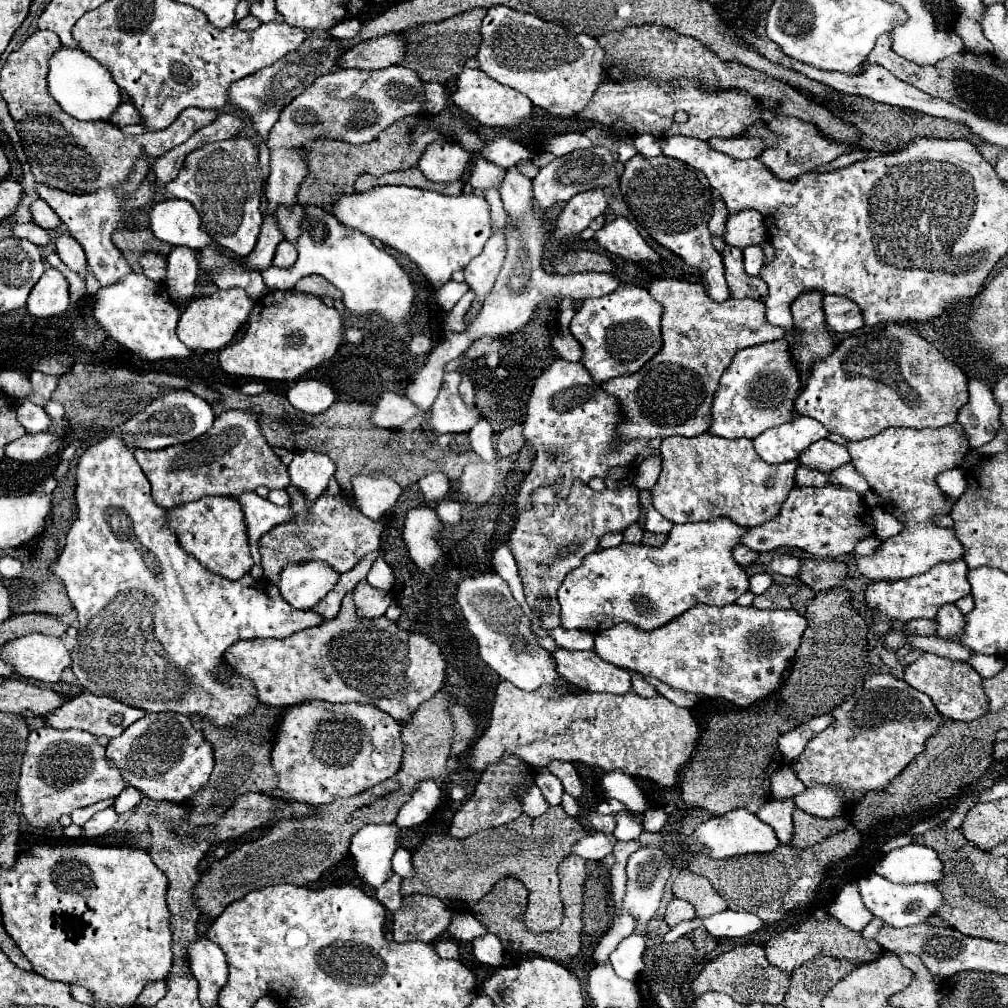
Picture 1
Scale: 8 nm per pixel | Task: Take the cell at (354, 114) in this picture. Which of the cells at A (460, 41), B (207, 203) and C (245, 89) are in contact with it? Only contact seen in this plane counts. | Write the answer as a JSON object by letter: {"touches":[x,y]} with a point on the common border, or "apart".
{"A":{"touches":[413,71]},"B":{"touches":[256,240]},"C":{"touches":[278,116]}}

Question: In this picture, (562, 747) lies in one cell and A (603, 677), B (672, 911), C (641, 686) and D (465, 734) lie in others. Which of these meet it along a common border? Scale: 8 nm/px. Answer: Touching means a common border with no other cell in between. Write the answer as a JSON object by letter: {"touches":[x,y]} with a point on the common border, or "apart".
{"A":{"touches":[606,692]},"B":"apart","C":{"touches":[643,695]},"D":{"touches":[470,745]}}

